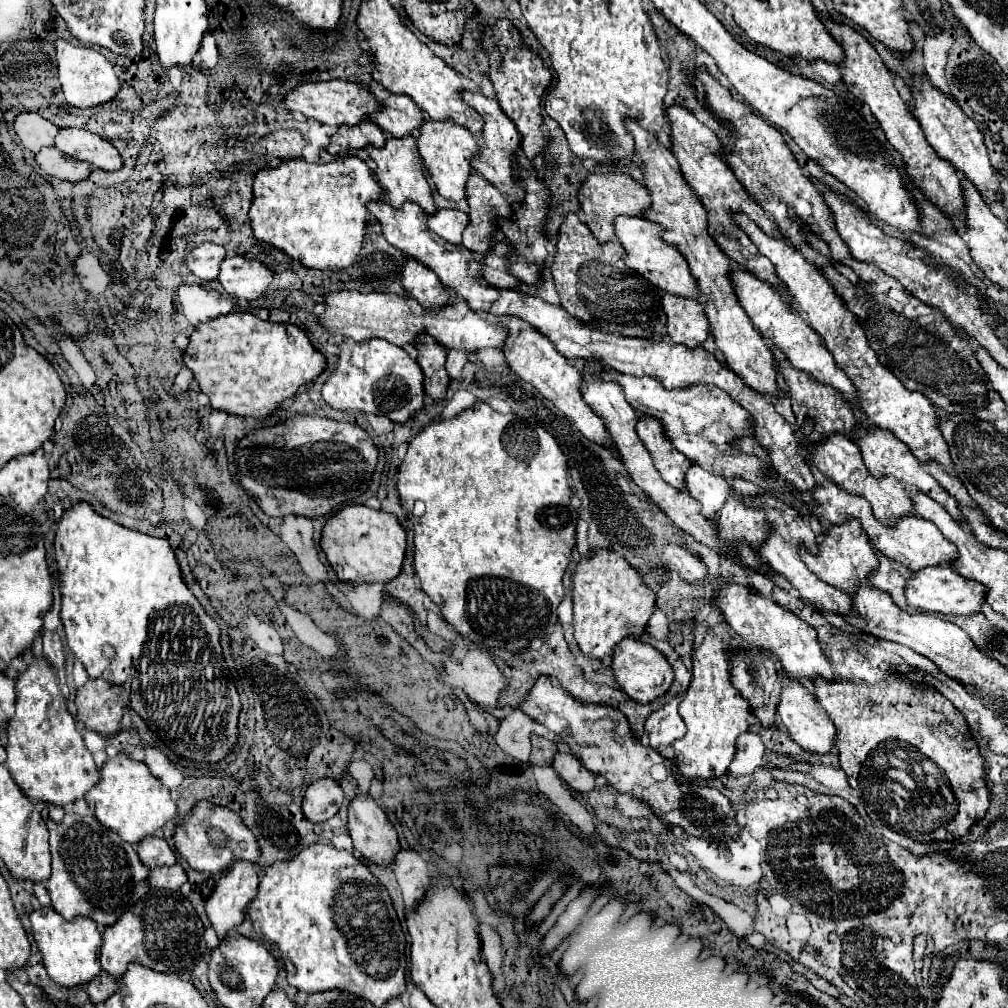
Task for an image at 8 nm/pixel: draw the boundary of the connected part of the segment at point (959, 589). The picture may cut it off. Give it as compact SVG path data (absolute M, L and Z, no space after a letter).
M939 565L911 573L909 583L905 585L905 599L909 607L921 611L943 613L943 615L973 615L979 613L979 607L985 601L985 589L981 583L961 577L949 565Z

